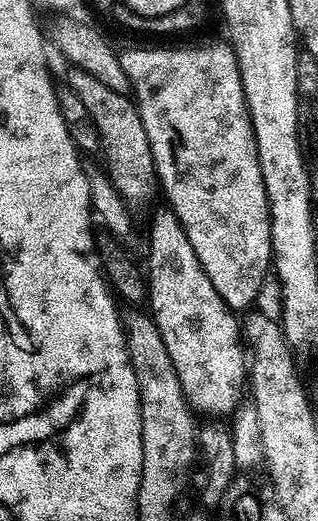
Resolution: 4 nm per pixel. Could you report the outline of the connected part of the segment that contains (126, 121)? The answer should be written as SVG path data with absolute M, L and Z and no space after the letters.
M80 68L68 71L66 87L75 91L77 98L85 102L85 110L93 118L93 126L99 135L101 160L113 186L124 198L131 196L151 196L157 192L155 163L149 146L149 138L145 134L145 126L141 122L141 114L130 95L109 90L105 82L97 82L93 74Z

